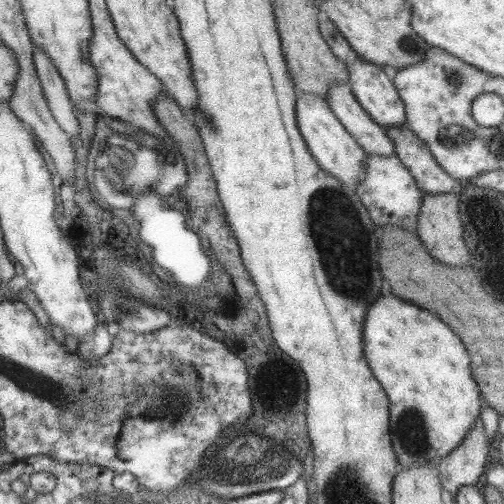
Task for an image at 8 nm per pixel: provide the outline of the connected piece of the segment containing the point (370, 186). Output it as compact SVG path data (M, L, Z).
M365 154L363 180L354 187L354 193L359 197L359 202L367 209L369 218L375 222L376 226L393 224L393 226L405 228L408 234L416 236L415 220L421 198L426 192L417 187L411 173L402 166L395 155Z

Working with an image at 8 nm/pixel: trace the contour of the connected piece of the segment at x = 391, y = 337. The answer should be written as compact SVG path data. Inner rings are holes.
M387 289L367 308L361 328L363 356L387 395L389 435L396 460L402 468L420 468L428 462L435 465L438 459L457 448L471 431L475 418L479 417L480 392L471 376L469 355L455 331L439 317Z

